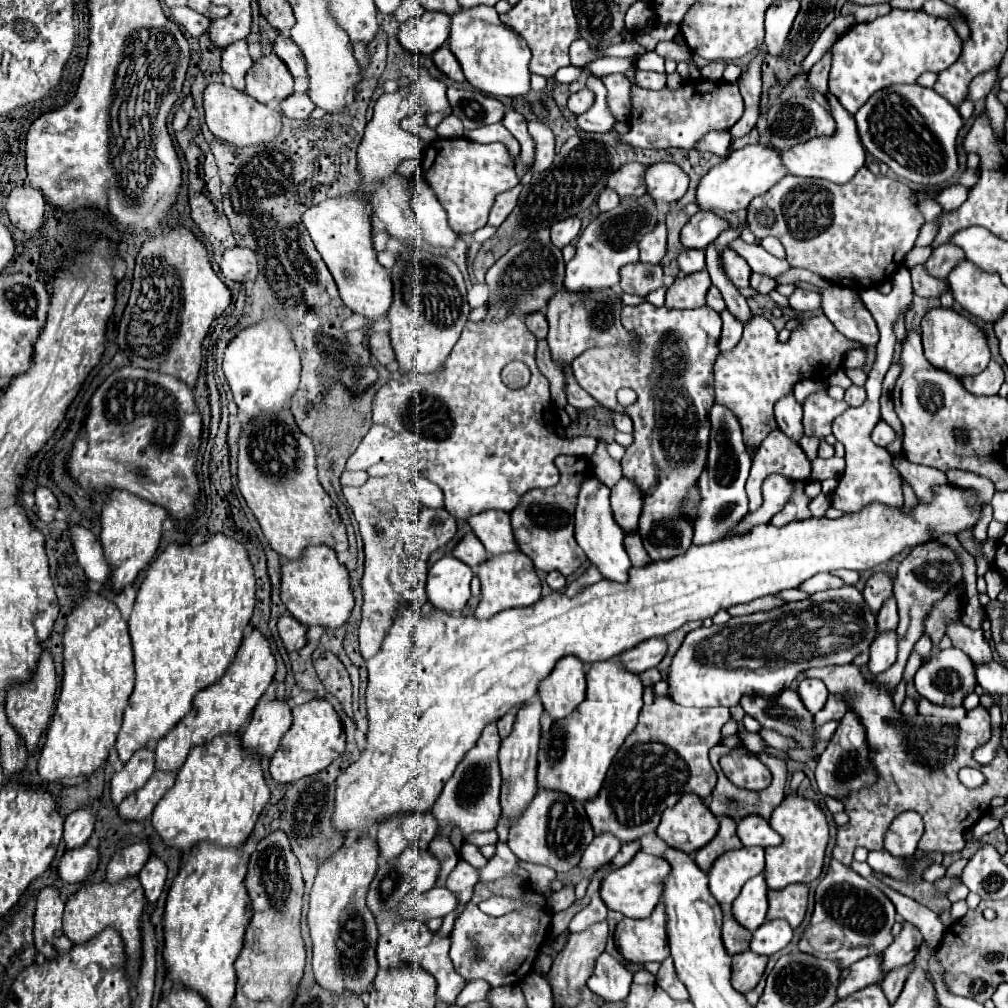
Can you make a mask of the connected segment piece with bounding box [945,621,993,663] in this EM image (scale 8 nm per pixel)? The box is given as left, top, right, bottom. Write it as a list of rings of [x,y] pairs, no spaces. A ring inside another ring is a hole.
[[[951,621],[945,629],[945,635],[953,641],[953,647],[967,653],[973,663],[987,663],[991,657],[991,647],[983,637],[983,629],[971,629],[963,621]]]

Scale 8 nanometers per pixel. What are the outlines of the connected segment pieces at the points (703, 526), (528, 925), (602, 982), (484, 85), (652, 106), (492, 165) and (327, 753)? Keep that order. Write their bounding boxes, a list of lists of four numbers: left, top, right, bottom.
[[693,405,751,545],[449,879,551,987],[587,953,633,1001],[449,5,531,97],[623,81,743,149],[415,137,519,235],[269,699,345,783]]

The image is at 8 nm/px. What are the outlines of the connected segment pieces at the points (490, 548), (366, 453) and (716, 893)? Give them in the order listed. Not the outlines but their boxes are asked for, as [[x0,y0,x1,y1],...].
[[469,511,519,557],[347,425,401,471],[709,847,765,907]]

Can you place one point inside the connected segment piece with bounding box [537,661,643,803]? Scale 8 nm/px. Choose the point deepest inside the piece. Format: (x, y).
(574, 756)

